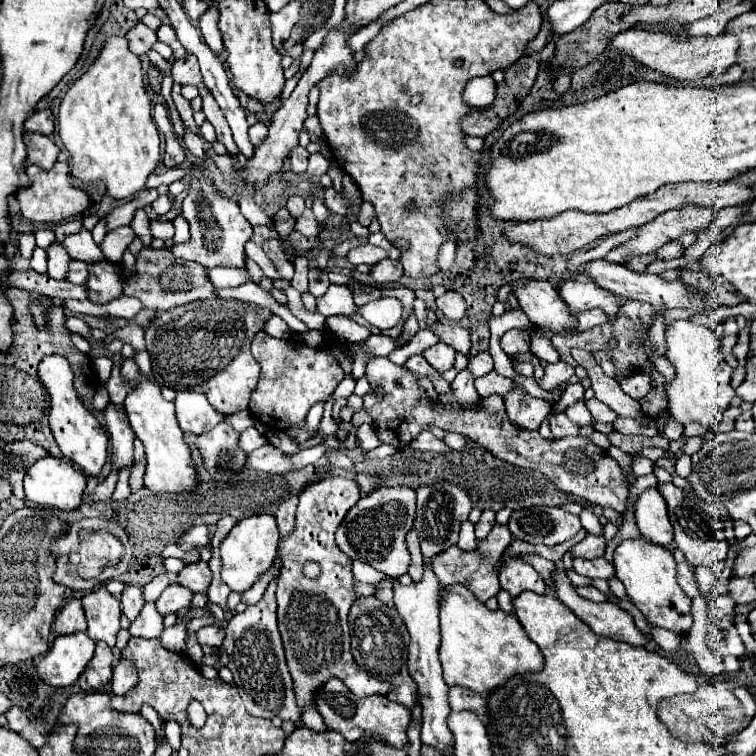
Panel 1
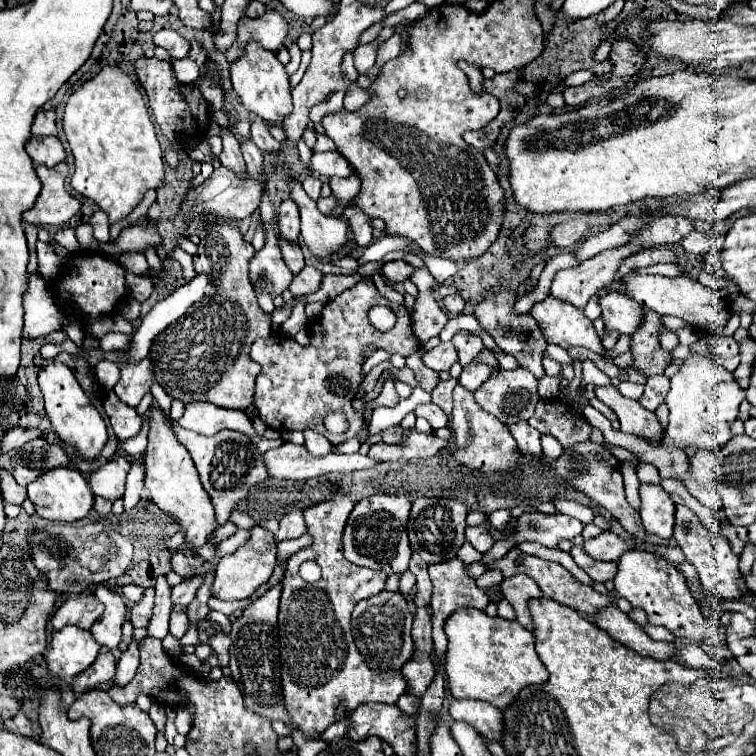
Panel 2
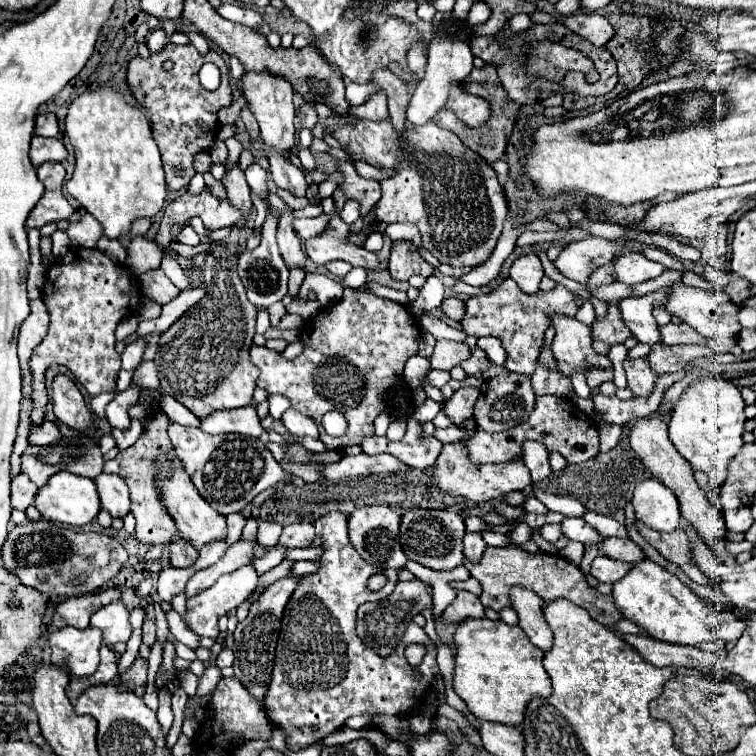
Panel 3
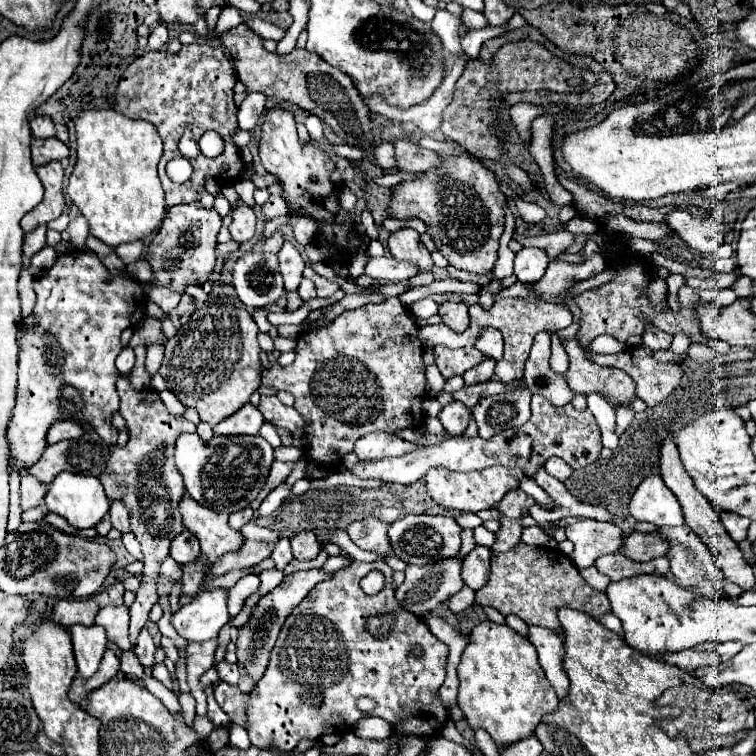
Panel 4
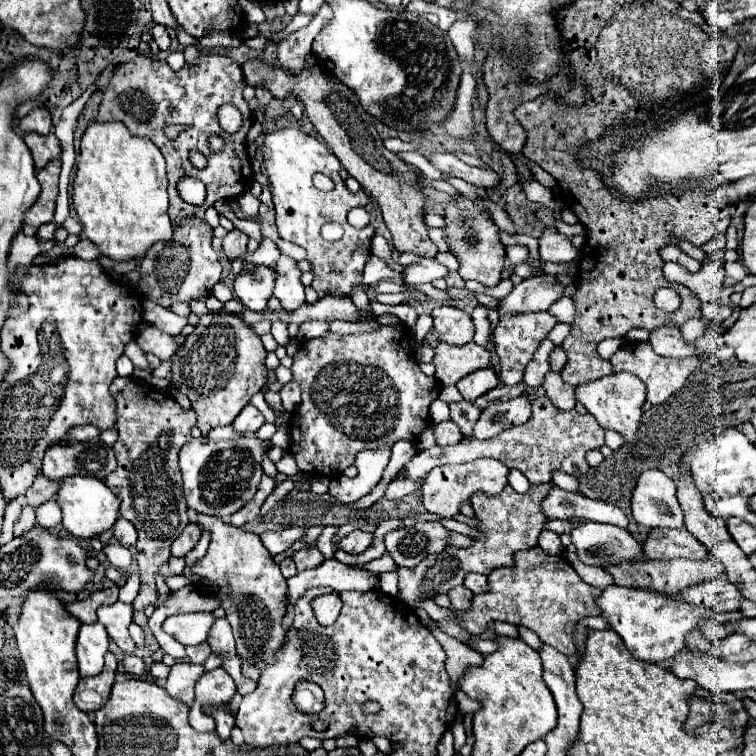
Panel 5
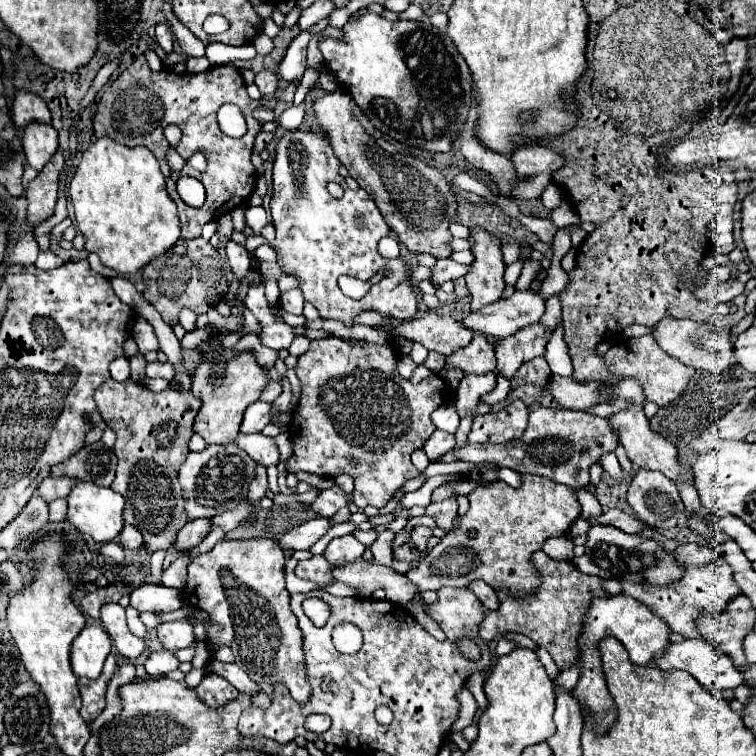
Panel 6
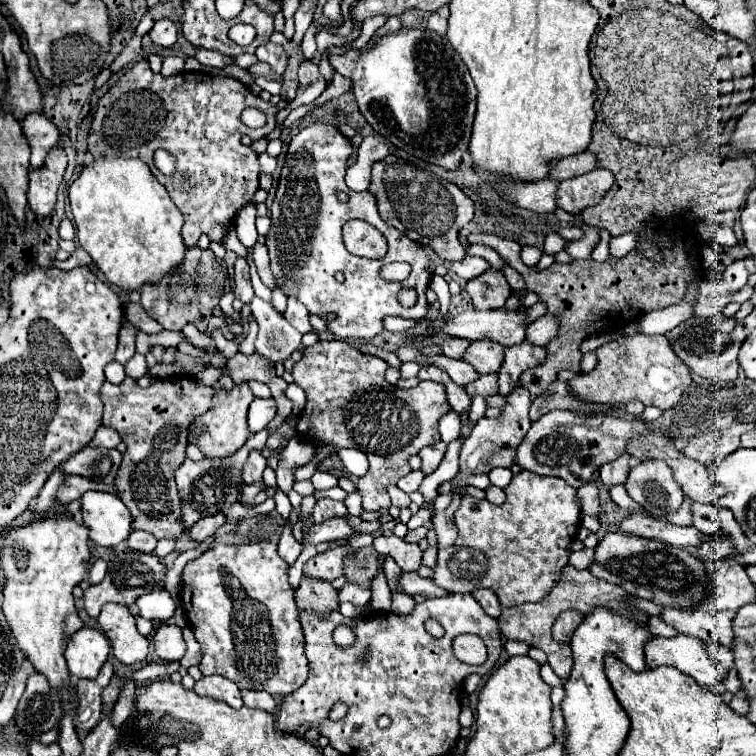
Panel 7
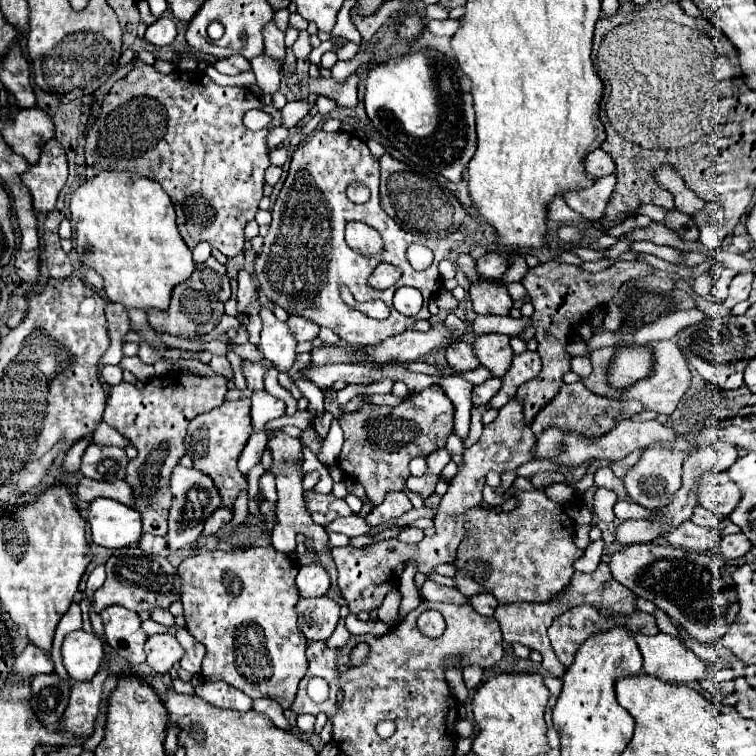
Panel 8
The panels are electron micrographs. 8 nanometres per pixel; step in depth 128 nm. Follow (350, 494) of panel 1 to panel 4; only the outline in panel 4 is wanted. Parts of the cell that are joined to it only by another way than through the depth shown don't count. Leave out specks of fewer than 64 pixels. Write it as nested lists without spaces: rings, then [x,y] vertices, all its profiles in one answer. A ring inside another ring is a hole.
[[[352,560],[352,566],[338,570],[332,580],[316,584],[312,588],[312,592],[286,618],[286,622],[280,630],[280,636],[270,652],[266,672],[258,680],[256,688],[248,694],[246,730],[248,730],[250,742],[262,750],[276,748],[280,752],[290,752],[296,748],[296,744],[302,738],[320,740],[326,734],[352,732],[354,724],[360,718],[366,718],[366,714],[356,708],[356,700],[360,696],[374,698],[376,708],[370,714],[386,720],[392,726],[392,730],[400,732],[402,736],[424,736],[424,738],[438,736],[442,732],[442,728],[446,726],[446,718],[450,718],[448,708],[442,704],[440,694],[438,694],[438,688],[442,686],[444,676],[446,676],[446,658],[448,658],[448,646],[444,642],[440,642],[428,630],[424,620],[420,620],[412,612],[404,610],[396,602],[394,588],[392,588],[392,568],[384,562],[364,564],[364,562]],[[372,570],[380,570],[386,576],[386,584],[378,594],[368,596],[362,592],[360,580],[366,574],[370,574]],[[380,614],[394,616],[394,626],[390,628],[390,634],[384,640],[370,636],[370,632],[366,628],[368,618],[380,616]],[[414,644],[418,644],[422,648],[420,656],[412,654]],[[316,692],[320,692],[324,696],[322,708],[312,708],[310,704],[304,704],[304,700],[300,700],[300,694],[316,694]]]

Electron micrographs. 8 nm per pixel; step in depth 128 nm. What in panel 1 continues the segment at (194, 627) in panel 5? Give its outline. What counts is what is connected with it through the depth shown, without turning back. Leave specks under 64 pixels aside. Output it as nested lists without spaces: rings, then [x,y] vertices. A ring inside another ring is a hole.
[[[270,514],[250,516],[238,522],[238,526],[232,528],[232,532],[224,538],[220,546],[220,558],[222,558],[222,584],[226,584],[232,592],[246,592],[252,588],[252,584],[258,580],[260,574],[264,574],[276,558],[278,548],[278,528],[276,520]]]

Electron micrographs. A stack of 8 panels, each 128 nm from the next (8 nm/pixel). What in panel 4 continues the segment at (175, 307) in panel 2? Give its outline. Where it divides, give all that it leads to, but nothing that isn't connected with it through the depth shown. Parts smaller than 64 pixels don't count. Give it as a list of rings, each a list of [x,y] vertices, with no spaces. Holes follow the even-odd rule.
[[[124,348],[118,358],[116,358],[116,368],[120,374],[130,374],[130,370],[134,368],[134,350],[132,348]]]

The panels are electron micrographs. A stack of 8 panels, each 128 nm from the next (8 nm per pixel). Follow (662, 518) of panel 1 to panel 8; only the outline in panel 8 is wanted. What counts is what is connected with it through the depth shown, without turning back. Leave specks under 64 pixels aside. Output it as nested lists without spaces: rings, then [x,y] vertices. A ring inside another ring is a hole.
[[[660,444],[648,446],[644,450],[642,458],[638,460],[638,464],[632,466],[628,470],[628,474],[624,476],[628,496],[636,504],[640,504],[648,510],[656,510],[656,508],[664,506],[670,500],[670,496],[680,490],[680,486],[682,486],[682,462],[688,458],[688,454],[692,450],[694,450],[692,446],[686,452],[684,450],[672,450],[672,448],[666,448],[666,446],[660,446]]]

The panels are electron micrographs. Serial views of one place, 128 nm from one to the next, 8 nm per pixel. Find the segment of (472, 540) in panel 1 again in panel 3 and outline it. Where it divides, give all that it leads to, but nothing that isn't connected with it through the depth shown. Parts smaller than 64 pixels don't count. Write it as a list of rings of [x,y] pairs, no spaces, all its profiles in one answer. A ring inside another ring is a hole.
[[[510,544],[504,548],[486,548],[480,564],[468,564],[468,560],[464,560],[466,568],[470,570],[470,574],[480,582],[482,586],[482,604],[486,608],[492,608],[496,612],[500,612],[510,604],[510,588],[512,586],[524,586],[532,592],[536,592],[544,602],[552,602],[558,598],[568,598],[570,602],[582,606],[588,610],[588,614],[598,620],[604,626],[612,626],[616,624],[622,616],[618,612],[618,608],[614,606],[612,596],[604,596],[600,594],[596,588],[592,588],[586,582],[586,576],[580,572],[578,566],[570,564],[566,558],[556,556],[556,554],[530,554],[526,550],[522,550],[518,544]]]

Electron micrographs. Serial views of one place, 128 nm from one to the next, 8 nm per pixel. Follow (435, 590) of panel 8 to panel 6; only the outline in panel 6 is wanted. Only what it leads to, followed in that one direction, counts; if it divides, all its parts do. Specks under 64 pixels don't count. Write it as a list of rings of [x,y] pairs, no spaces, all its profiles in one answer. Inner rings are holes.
[[[362,558],[356,560],[356,564],[334,568],[332,576],[336,582],[344,582],[358,588],[362,596],[370,596],[376,588],[382,588],[388,594],[386,600],[402,606],[406,606],[418,594],[418,588],[412,582],[408,582],[406,576],[398,574],[392,568],[378,566],[374,562],[368,564]]]

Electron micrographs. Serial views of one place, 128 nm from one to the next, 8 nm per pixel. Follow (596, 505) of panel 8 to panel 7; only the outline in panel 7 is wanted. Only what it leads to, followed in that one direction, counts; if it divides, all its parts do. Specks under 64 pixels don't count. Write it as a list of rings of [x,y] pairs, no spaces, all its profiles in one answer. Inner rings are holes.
[[[624,454],[618,462],[608,462],[600,468],[600,480],[606,486],[606,490],[610,490],[614,484],[624,484],[626,476],[630,470],[630,456]]]

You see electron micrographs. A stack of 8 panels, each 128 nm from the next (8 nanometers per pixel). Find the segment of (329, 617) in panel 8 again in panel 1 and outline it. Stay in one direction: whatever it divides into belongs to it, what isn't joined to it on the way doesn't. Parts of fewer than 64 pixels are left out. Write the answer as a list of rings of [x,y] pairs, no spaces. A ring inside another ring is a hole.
[[[290,496],[278,506],[276,512],[276,524],[280,528],[280,536],[288,536],[294,530],[294,516],[296,516],[296,506],[298,506],[298,496]]]

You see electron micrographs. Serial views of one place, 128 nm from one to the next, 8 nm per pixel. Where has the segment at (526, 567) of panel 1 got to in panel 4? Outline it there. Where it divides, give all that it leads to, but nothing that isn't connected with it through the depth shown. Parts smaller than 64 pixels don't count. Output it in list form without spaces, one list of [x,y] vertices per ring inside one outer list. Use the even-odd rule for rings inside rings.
[[[530,626],[530,638],[528,640],[536,646],[540,666],[542,666],[548,682],[552,684],[556,696],[560,700],[566,700],[570,680],[568,680],[564,666],[562,666],[562,662],[564,662],[562,640],[554,632],[546,632],[546,628],[536,628],[536,626]]]

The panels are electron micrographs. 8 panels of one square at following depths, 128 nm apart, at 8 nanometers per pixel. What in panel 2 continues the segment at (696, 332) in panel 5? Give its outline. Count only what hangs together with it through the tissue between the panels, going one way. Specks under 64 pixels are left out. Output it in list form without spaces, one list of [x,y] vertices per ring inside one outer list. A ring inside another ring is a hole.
[[[644,308],[644,324],[632,336],[632,354],[634,362],[632,368],[644,372],[646,376],[662,374],[664,368],[674,360],[668,350],[660,346],[658,330],[660,330],[660,316],[649,308]]]

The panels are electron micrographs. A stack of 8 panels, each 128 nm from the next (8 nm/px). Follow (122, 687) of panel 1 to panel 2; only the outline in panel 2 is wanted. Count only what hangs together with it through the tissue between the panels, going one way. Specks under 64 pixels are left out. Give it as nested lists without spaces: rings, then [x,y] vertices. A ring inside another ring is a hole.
[[[132,640],[128,650],[118,660],[114,684],[120,684],[120,686],[128,684],[134,678],[136,670],[138,670],[138,640]]]

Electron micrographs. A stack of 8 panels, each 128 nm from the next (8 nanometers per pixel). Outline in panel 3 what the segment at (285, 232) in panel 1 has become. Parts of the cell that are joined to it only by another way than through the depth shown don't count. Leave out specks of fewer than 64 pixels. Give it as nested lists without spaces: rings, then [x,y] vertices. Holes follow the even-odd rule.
[[[292,270],[292,272],[290,272],[290,288],[288,288],[288,296],[296,298],[296,294],[298,294],[300,286],[302,286],[304,276],[306,276],[306,274],[304,274],[304,270]]]

